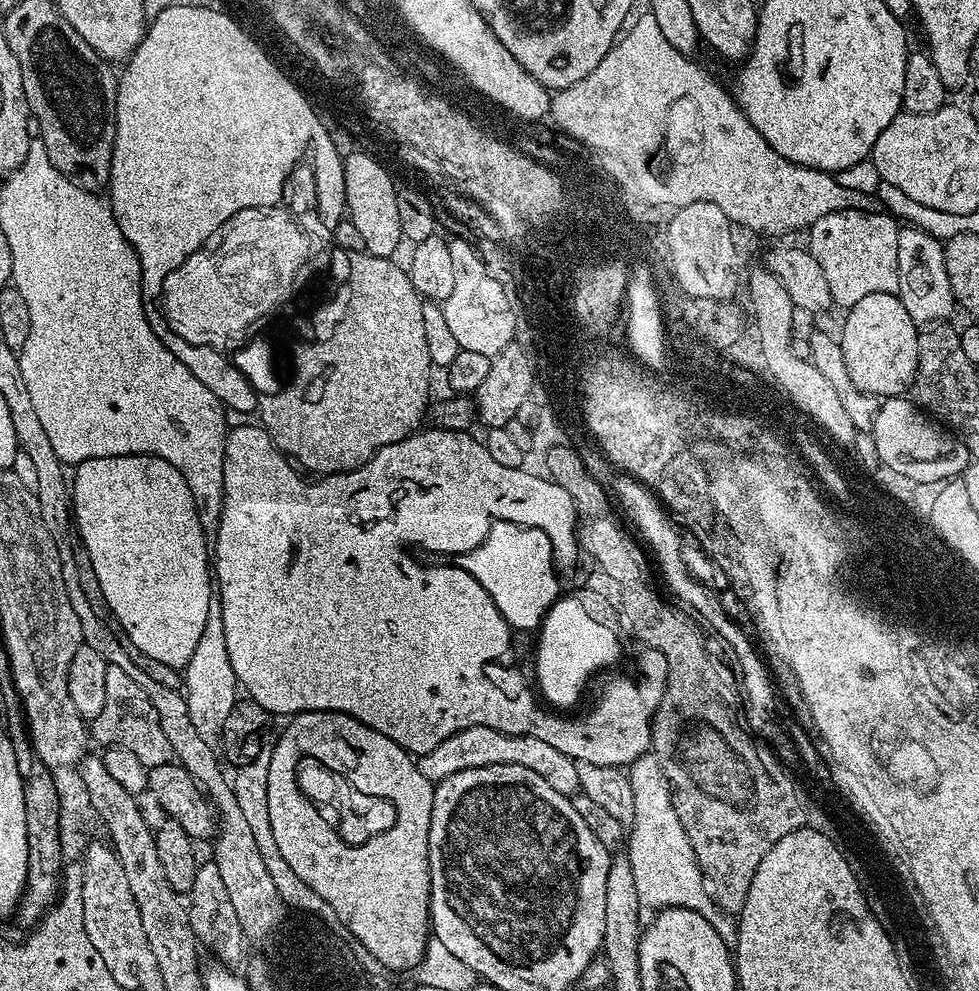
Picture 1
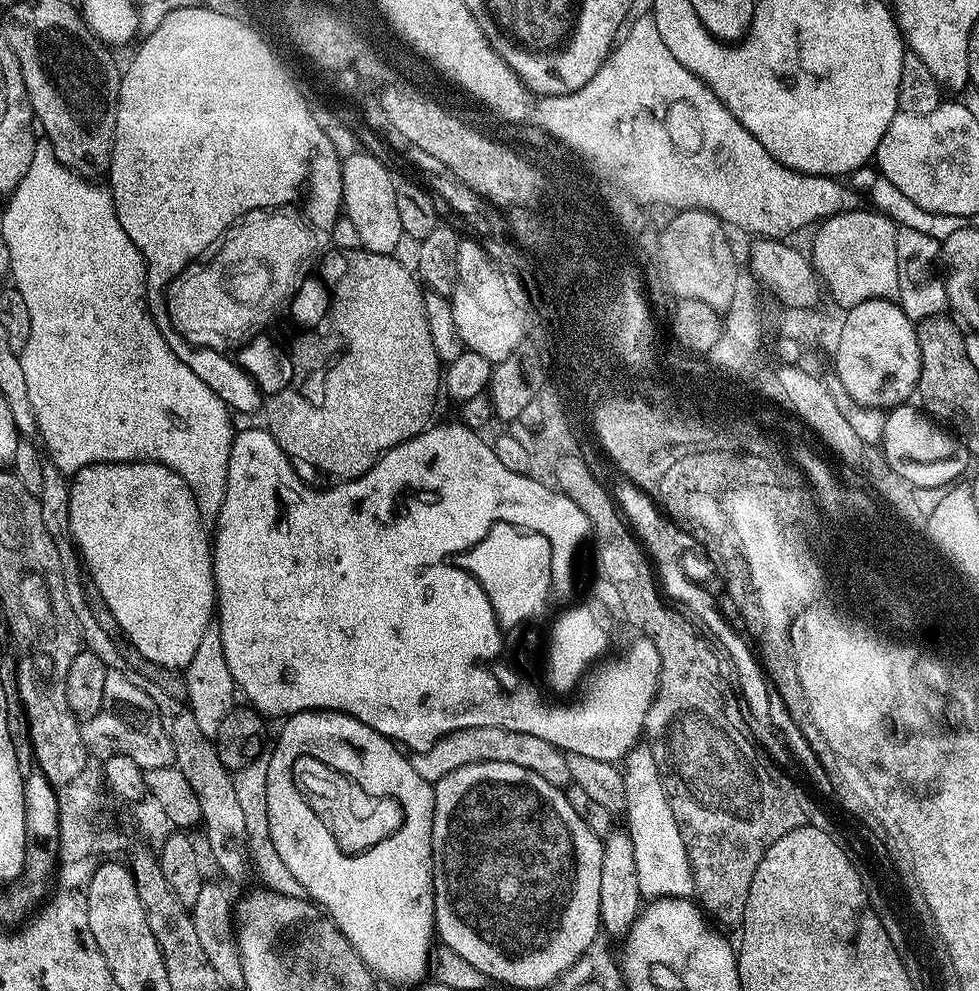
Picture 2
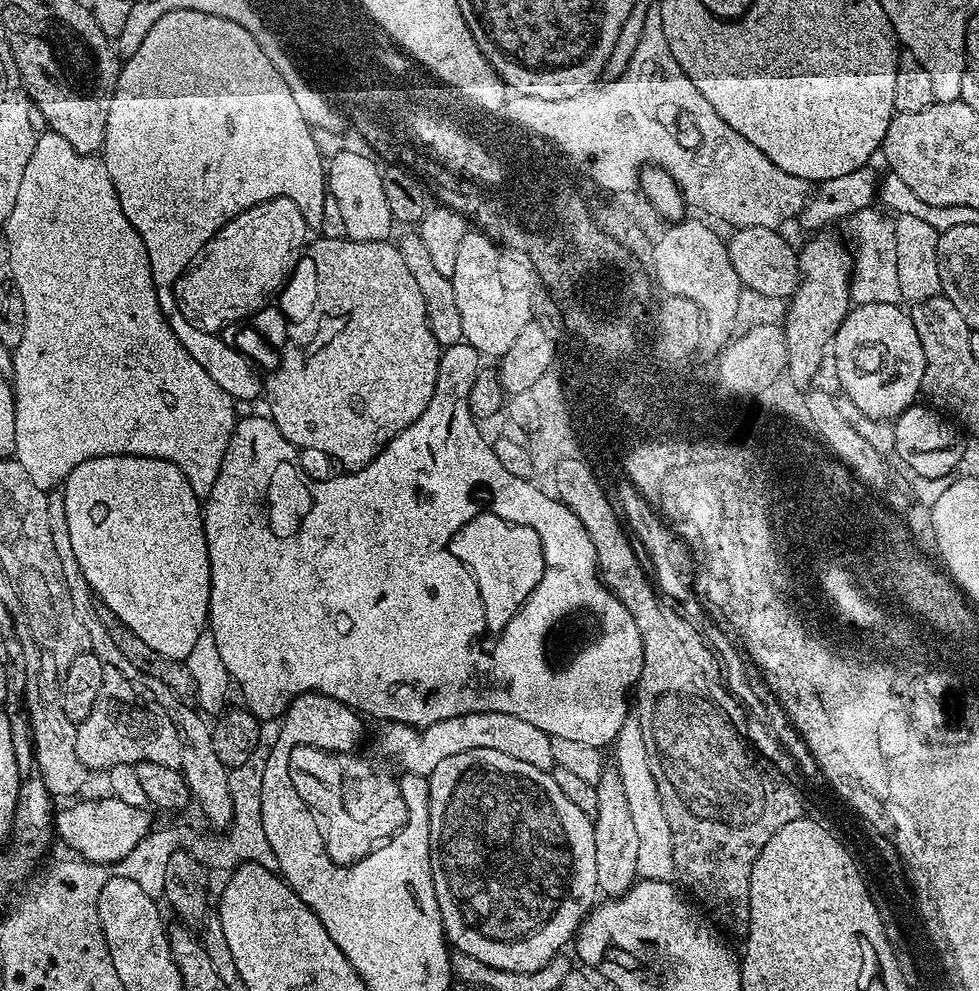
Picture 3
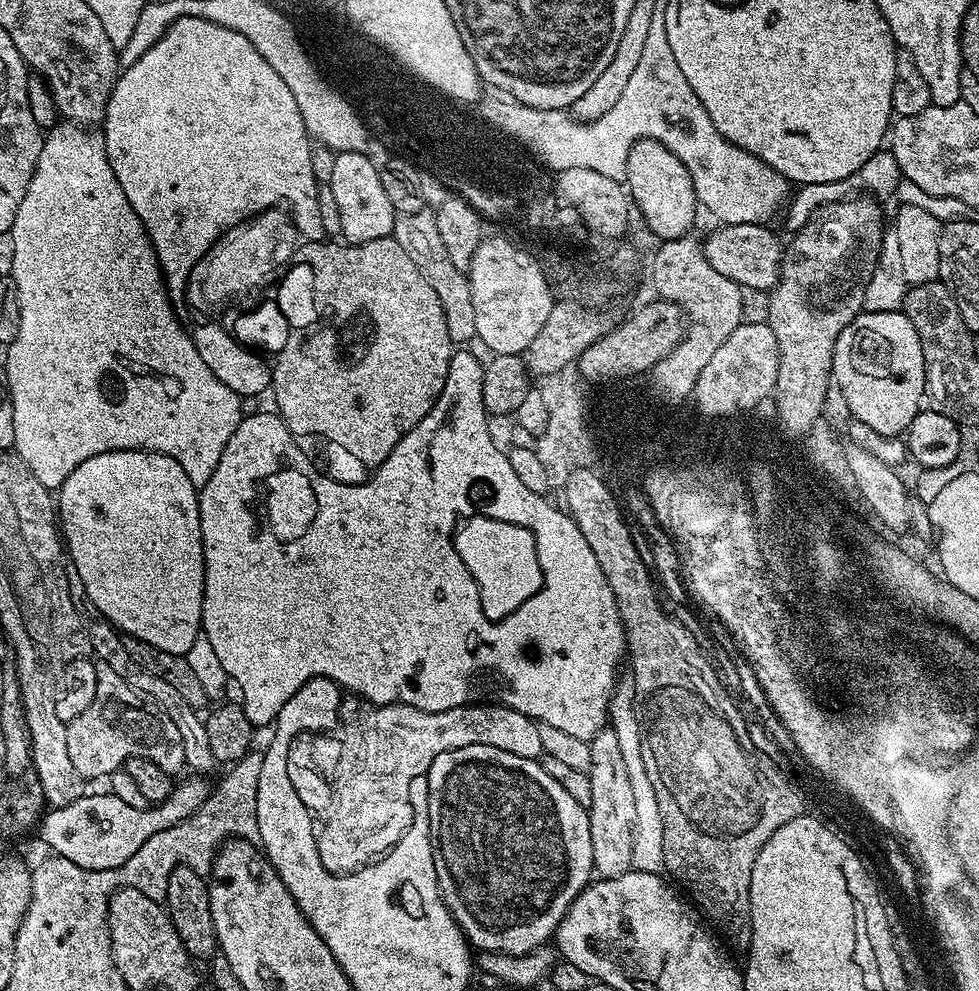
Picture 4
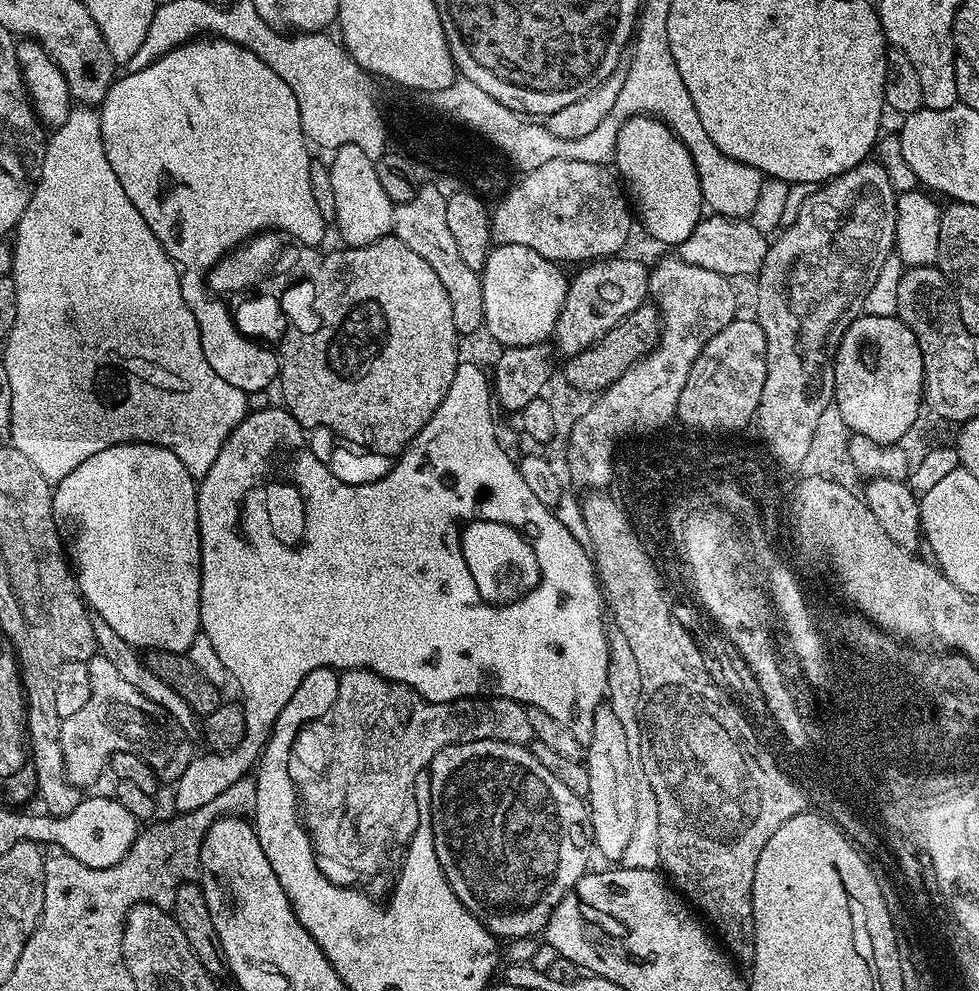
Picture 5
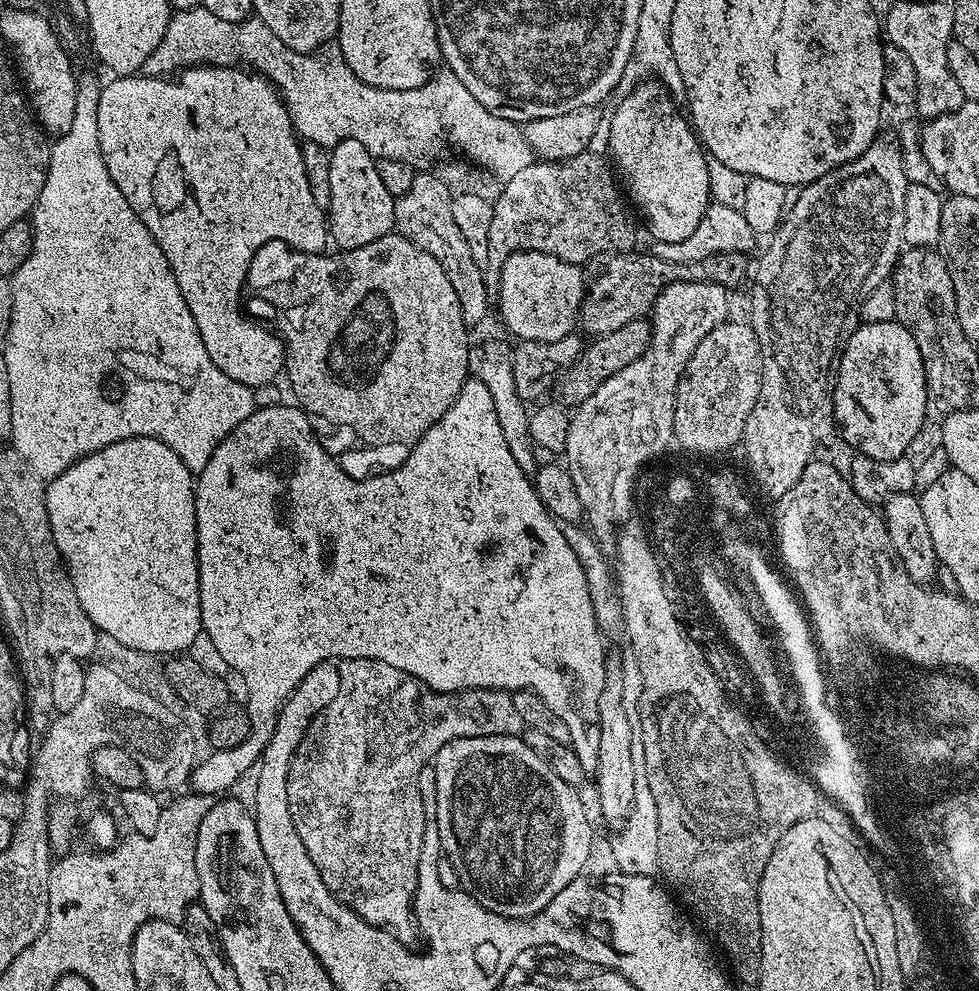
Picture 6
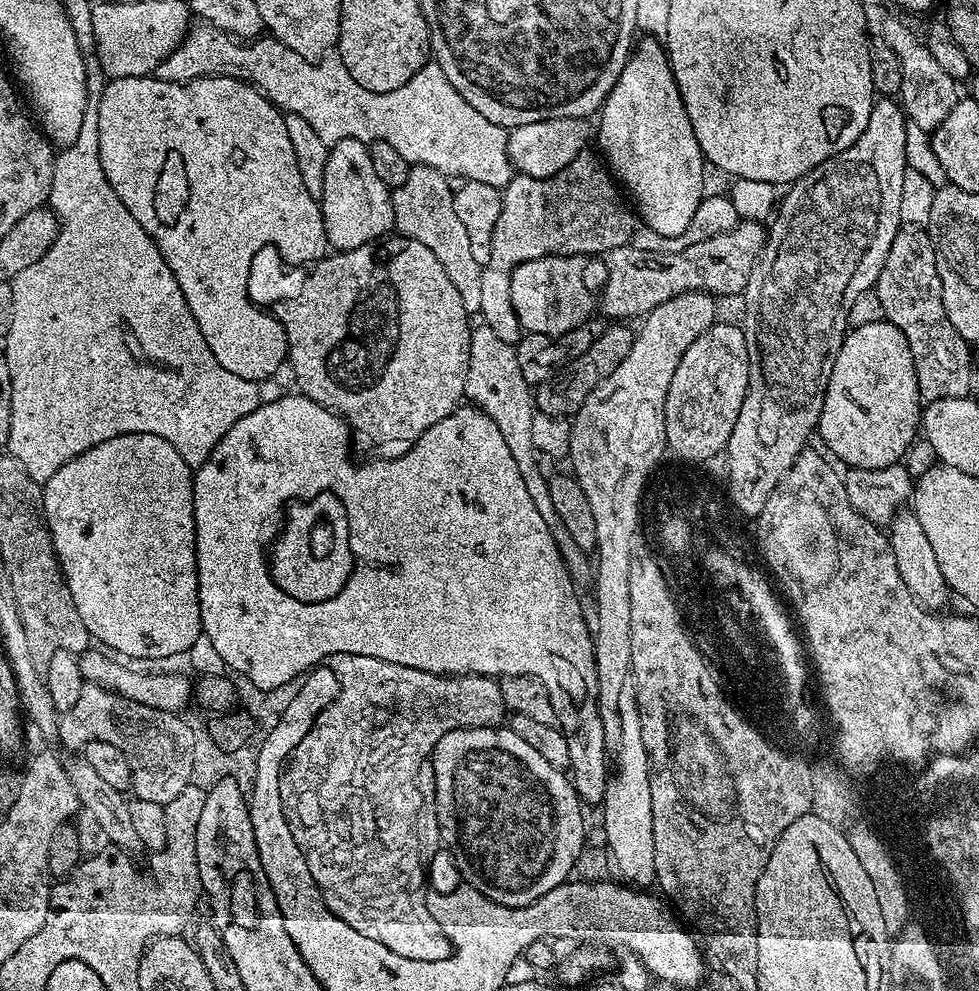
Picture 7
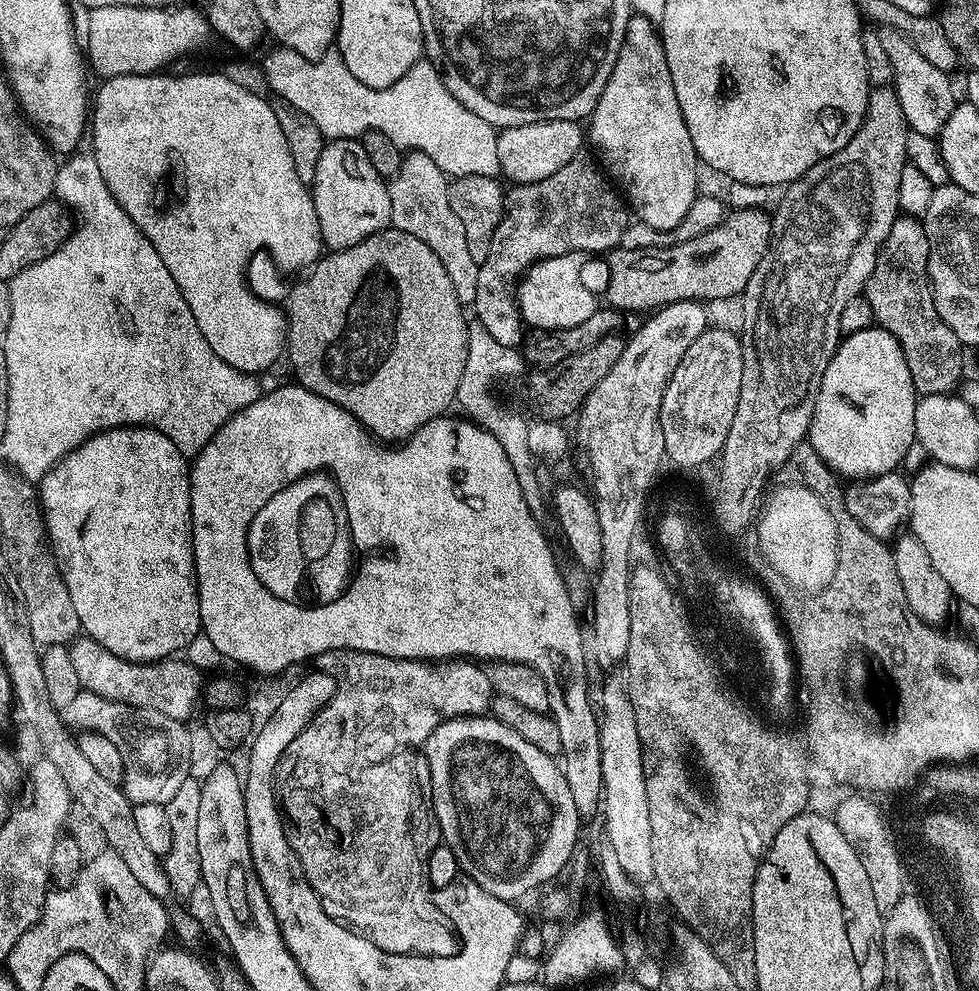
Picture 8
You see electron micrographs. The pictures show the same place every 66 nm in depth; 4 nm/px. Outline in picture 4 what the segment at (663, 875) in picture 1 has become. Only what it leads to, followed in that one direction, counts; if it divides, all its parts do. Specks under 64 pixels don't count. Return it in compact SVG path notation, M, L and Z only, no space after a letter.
M621 675L615 681L612 698L606 709L610 726L614 730L614 734L618 734L618 746L620 747L622 759L626 766L626 774L630 777L630 786L634 793L636 833L634 834L632 866L637 872L659 873L664 868L664 839L662 838L664 827L662 826L662 813L658 811L658 798L654 794L654 786L650 786L650 774L646 774L646 766L642 762L640 714L636 711L636 691L634 690L634 682L631 675Z

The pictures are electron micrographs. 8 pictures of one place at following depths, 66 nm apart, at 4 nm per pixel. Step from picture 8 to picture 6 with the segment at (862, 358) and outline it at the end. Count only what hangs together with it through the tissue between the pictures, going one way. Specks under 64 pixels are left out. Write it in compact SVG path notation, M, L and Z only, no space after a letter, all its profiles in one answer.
M897 319L861 323L859 327L843 341L838 356L831 415L836 416L845 442L856 448L852 450L859 455L874 460L898 460L915 442L930 404L922 354L914 334Z

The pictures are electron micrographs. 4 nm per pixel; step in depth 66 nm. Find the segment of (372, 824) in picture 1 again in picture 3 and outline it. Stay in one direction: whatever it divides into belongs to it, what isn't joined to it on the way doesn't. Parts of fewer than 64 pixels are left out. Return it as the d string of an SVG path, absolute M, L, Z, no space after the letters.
M306 743L290 750L290 782L294 782L294 790L302 794L302 802L306 802L306 806L314 814L314 822L320 828L332 861L347 866L371 854L384 841L393 839L399 833L400 827L408 823L404 793L399 783L395 784L382 773L375 772L371 762L359 760L359 755L339 750L323 752L320 748L323 747Z

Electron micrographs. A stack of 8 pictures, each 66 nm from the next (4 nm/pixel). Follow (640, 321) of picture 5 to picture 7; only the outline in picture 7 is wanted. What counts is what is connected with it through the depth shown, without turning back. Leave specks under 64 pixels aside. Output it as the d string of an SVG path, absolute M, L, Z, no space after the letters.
M620 322L613 323L584 354L570 360L559 370L553 371L547 379L535 385L535 411L541 416L561 418L575 416L576 411L582 406L582 402L586 402L588 395L610 374L614 374L614 370L618 370L618 366L622 366L622 358L626 358L626 354L630 354L633 339L633 329L628 329L628 326Z

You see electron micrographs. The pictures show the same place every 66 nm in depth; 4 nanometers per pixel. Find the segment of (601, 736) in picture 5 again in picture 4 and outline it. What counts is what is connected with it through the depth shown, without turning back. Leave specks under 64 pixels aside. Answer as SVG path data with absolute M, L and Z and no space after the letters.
M611 726L601 728L598 735L590 742L590 804L587 805L590 822L590 846L592 847L592 866L597 877L609 880L633 871L634 834L636 819L634 818L634 793L630 786L630 777L626 774L626 766L618 746L618 734L614 734Z

